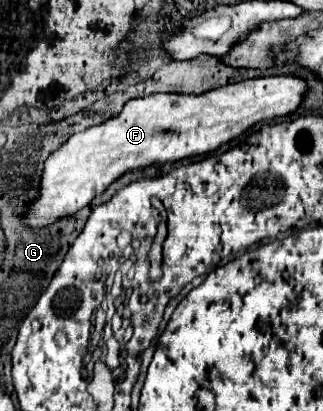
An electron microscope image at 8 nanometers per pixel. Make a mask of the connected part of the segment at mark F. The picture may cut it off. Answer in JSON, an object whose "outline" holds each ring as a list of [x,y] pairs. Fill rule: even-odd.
{"outline":[[[274,75],[246,79],[202,95],[152,93],[148,97],[132,99],[124,105],[124,111],[118,117],[76,133],[48,157],[40,197],[30,205],[24,223],[40,229],[56,223],[64,215],[74,215],[86,207],[94,195],[100,195],[112,181],[130,169],[144,169],[152,163],[174,163],[184,157],[210,153],[264,119],[294,113],[304,91],[306,83],[302,79]]]}

